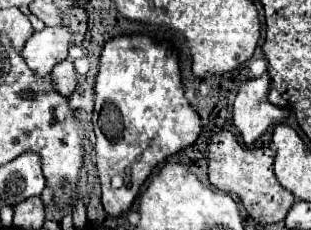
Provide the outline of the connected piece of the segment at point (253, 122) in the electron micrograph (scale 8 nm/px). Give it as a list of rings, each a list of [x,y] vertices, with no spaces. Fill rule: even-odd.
[[[269,75],[249,79],[237,93],[233,103],[233,125],[245,145],[253,145],[271,125],[279,125],[289,117],[289,109],[275,107],[267,101]]]

